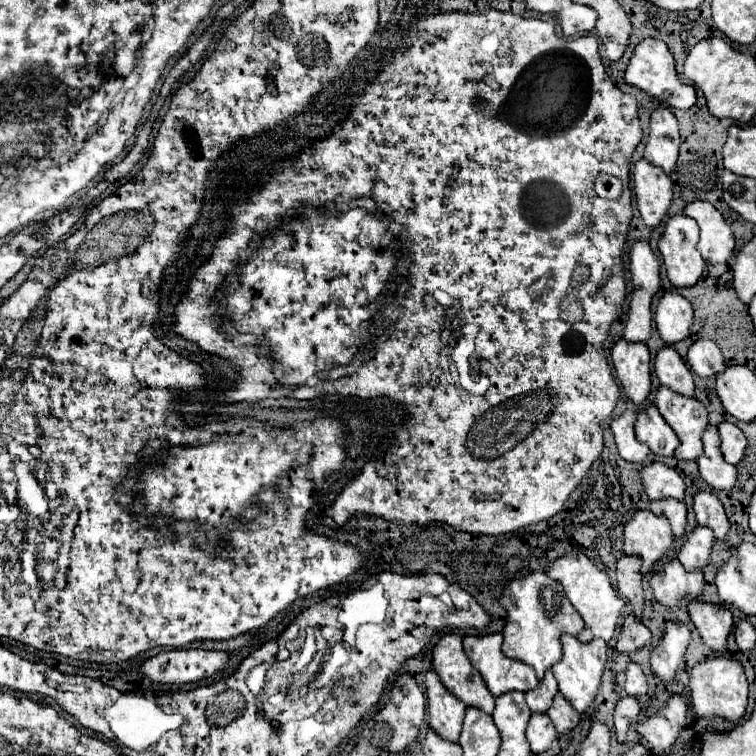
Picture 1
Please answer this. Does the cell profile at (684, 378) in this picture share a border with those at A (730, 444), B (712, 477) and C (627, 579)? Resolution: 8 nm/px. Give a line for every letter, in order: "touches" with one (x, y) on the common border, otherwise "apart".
A: apart
B: apart
C: apart

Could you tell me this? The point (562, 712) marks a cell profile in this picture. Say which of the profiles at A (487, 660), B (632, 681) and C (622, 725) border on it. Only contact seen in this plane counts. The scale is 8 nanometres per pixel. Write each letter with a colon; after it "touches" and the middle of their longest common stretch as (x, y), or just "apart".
A: apart
B: apart
C: apart

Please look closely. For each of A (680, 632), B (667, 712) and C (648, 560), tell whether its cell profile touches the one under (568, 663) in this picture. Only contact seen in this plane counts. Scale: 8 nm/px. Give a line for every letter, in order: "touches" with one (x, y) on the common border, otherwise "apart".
A: apart
B: apart
C: apart

